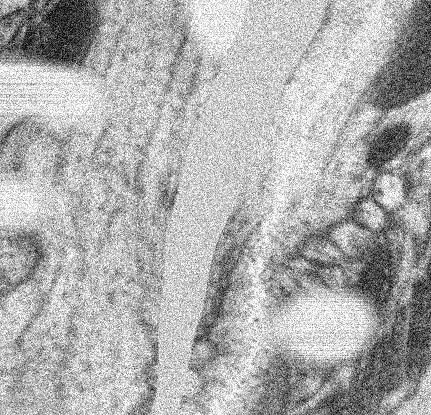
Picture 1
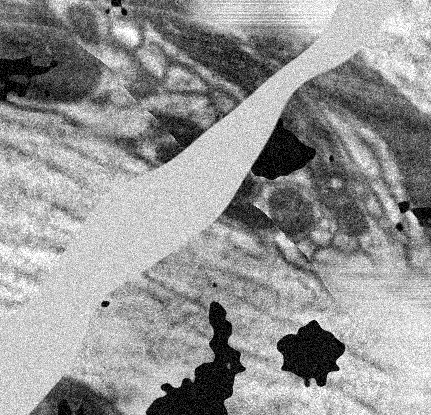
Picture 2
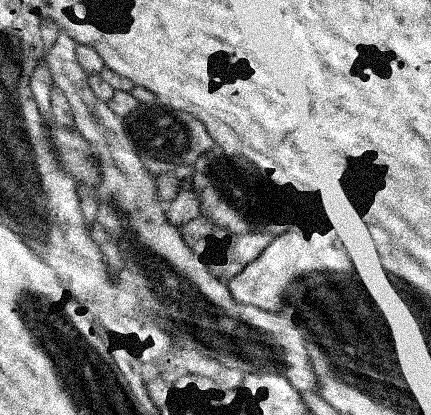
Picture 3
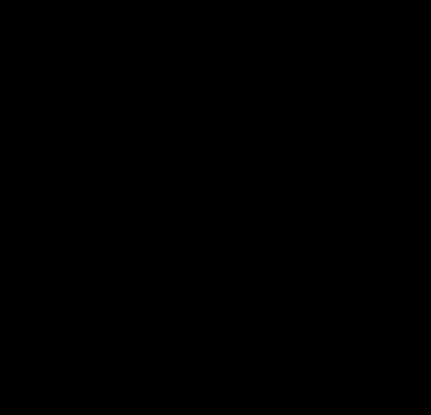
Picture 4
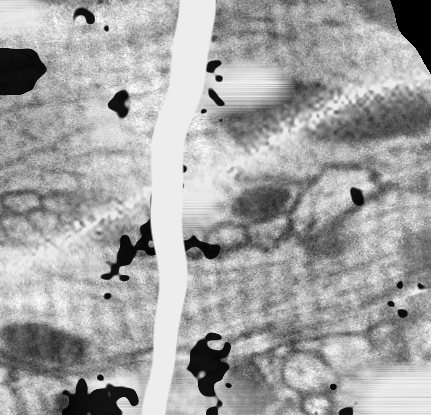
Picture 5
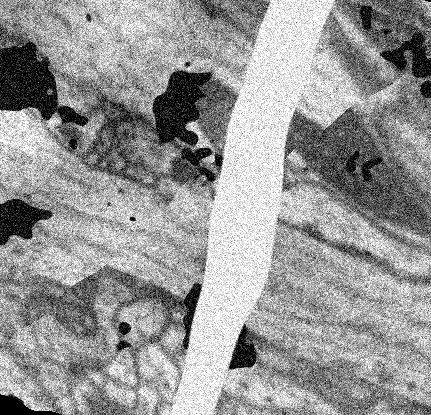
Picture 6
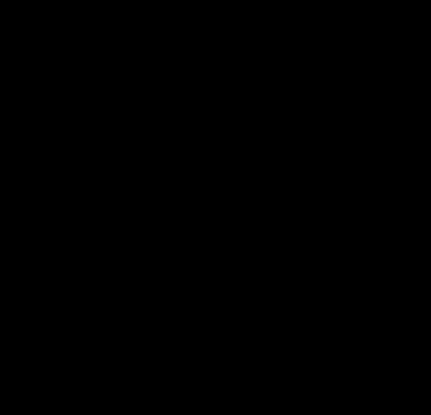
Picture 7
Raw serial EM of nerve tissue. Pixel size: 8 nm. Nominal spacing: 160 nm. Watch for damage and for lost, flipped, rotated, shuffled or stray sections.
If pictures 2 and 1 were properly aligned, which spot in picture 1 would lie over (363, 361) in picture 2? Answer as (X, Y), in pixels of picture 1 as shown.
(93, 371)

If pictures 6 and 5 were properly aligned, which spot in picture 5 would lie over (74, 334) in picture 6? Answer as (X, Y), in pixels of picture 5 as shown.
(260, 410)

